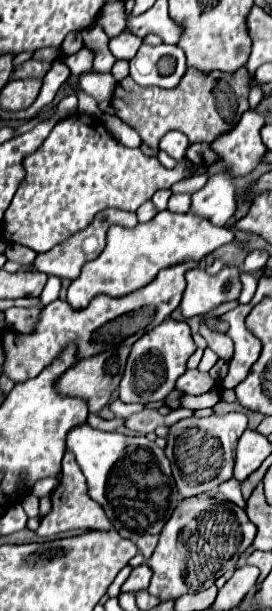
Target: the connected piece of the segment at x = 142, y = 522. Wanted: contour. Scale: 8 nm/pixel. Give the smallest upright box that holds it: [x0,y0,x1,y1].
[68,422,180,540]

